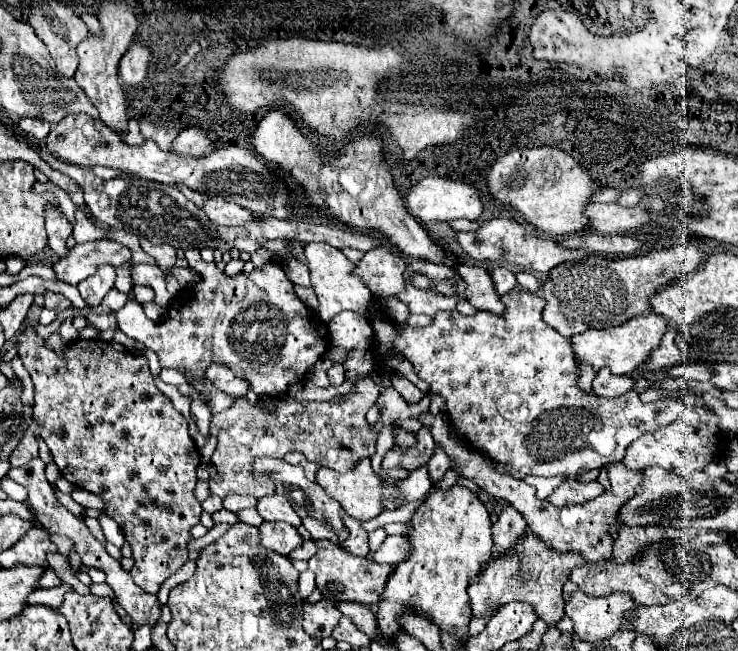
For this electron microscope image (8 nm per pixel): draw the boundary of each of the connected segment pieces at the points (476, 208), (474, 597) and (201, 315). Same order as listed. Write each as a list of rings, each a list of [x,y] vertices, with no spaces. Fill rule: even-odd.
[[[426,177],[418,185],[410,187],[404,195],[406,209],[412,217],[420,221],[450,221],[450,219],[470,219],[476,221],[482,213],[482,203],[478,191],[472,185],[460,181],[448,181],[442,177]]]
[[[534,533],[524,535],[516,543],[516,551],[506,553],[502,561],[490,559],[486,569],[482,569],[480,581],[470,585],[468,595],[472,603],[472,617],[488,617],[498,611],[502,605],[520,601],[534,607],[538,619],[548,623],[548,627],[556,627],[556,623],[564,615],[564,599],[562,599],[562,585],[570,577],[572,569],[582,567],[586,561],[578,557],[578,553],[554,553],[554,549],[546,549],[540,537]]]
[[[188,249],[188,251],[186,251],[186,259],[188,259],[190,267],[196,269],[196,271],[202,275],[202,281],[200,281],[198,285],[194,285],[194,289],[190,289],[188,293],[176,295],[176,297],[172,299],[172,305],[168,307],[168,315],[166,315],[160,323],[150,321],[150,319],[144,315],[142,305],[140,305],[138,301],[130,299],[130,301],[116,313],[116,323],[118,323],[120,331],[124,331],[128,337],[144,343],[148,349],[152,349],[152,351],[158,355],[158,359],[160,359],[160,367],[170,367],[170,369],[176,369],[176,371],[184,371],[186,383],[188,383],[190,387],[194,387],[194,389],[196,389],[194,381],[202,381],[204,375],[206,375],[206,369],[208,369],[212,363],[222,363],[222,365],[226,365],[236,377],[246,379],[246,381],[250,383],[250,389],[252,389],[258,397],[264,397],[264,395],[266,395],[266,397],[284,397],[284,395],[288,393],[288,387],[290,387],[290,385],[306,379],[306,373],[312,369],[312,365],[314,365],[318,359],[324,357],[324,353],[326,353],[328,347],[330,347],[328,341],[325,339],[328,330],[326,326],[322,326],[318,321],[314,321],[314,315],[310,315],[308,307],[296,297],[294,287],[292,287],[292,283],[286,279],[286,273],[282,271],[282,267],[280,267],[278,263],[268,263],[268,265],[264,265],[264,269],[254,269],[252,273],[240,273],[240,275],[228,277],[228,275],[224,275],[224,271],[220,271],[214,263],[204,263],[204,261],[200,259],[200,251],[196,251],[196,249]]]

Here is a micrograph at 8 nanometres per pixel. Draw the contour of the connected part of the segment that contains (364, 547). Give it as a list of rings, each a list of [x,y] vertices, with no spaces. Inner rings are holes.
[[[350,519],[350,541],[346,541],[346,551],[366,557],[368,555],[368,533],[362,529],[362,523],[356,519]]]

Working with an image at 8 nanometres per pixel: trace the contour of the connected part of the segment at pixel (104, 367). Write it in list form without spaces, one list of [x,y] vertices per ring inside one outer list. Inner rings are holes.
[[[24,329],[18,337],[20,359],[30,371],[36,387],[34,421],[26,429],[22,441],[10,455],[12,467],[22,467],[38,457],[36,435],[40,435],[60,475],[84,489],[98,495],[106,503],[106,515],[112,517],[124,533],[126,543],[134,551],[132,577],[146,593],[156,595],[162,583],[176,573],[188,561],[188,541],[192,525],[200,523],[202,507],[194,497],[196,469],[200,465],[200,451],[188,435],[186,419],[172,407],[170,399],[156,387],[148,359],[144,355],[134,355],[132,351],[116,351],[110,343],[96,341],[76,341],[72,343],[64,357],[48,351],[34,329]]]

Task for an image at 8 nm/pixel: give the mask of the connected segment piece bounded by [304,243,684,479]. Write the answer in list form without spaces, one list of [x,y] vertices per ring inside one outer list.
[[[310,243],[304,247],[304,257],[310,269],[310,283],[320,301],[318,315],[322,321],[330,321],[330,317],[344,309],[366,315],[374,327],[374,351],[382,357],[392,353],[404,355],[418,371],[418,377],[432,385],[434,393],[444,397],[448,417],[456,431],[460,431],[460,435],[466,439],[466,443],[494,463],[504,465],[508,475],[514,479],[524,479],[526,475],[578,479],[582,471],[602,469],[610,463],[618,463],[632,441],[642,437],[646,431],[654,431],[676,421],[684,411],[684,405],[672,395],[652,403],[642,403],[632,389],[616,399],[584,395],[578,387],[578,373],[574,373],[570,339],[562,337],[556,329],[542,321],[546,299],[540,295],[514,287],[510,293],[502,295],[502,315],[490,311],[476,311],[474,315],[440,311],[434,315],[434,321],[428,327],[412,329],[392,323],[382,311],[370,311],[370,301],[374,301],[372,293],[366,289],[366,285],[362,285],[362,281],[358,281],[358,277],[352,275],[354,263],[338,249],[322,243]]]

